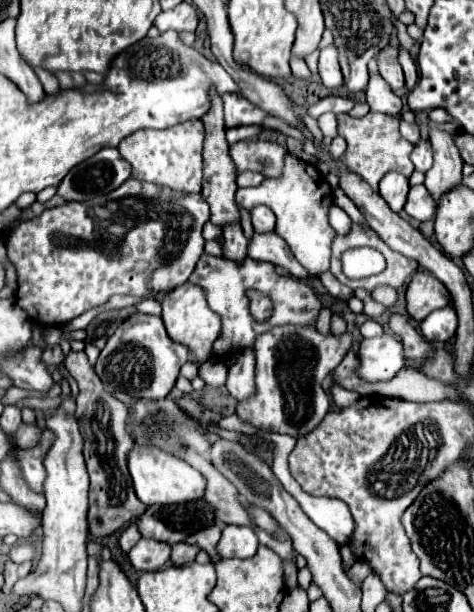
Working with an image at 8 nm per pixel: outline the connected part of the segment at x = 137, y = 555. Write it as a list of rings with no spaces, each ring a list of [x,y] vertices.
[[[140,539],[128,553],[132,565],[140,571],[156,571],[170,559],[170,545],[152,541],[152,539]]]

